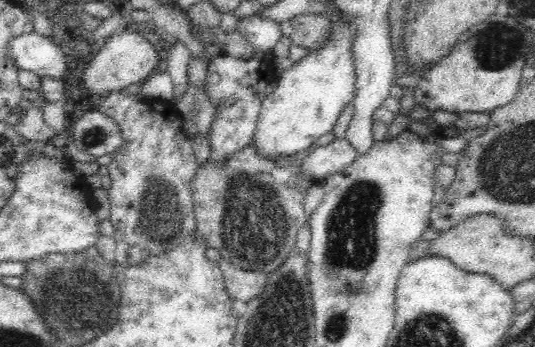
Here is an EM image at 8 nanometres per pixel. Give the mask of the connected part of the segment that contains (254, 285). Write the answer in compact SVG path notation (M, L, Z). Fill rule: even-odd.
M218 259L217 265L222 271L225 287L234 300L248 300L258 296L268 280L268 273L236 268L229 260Z

